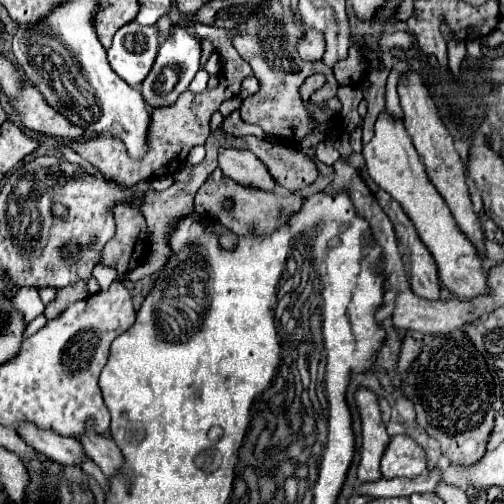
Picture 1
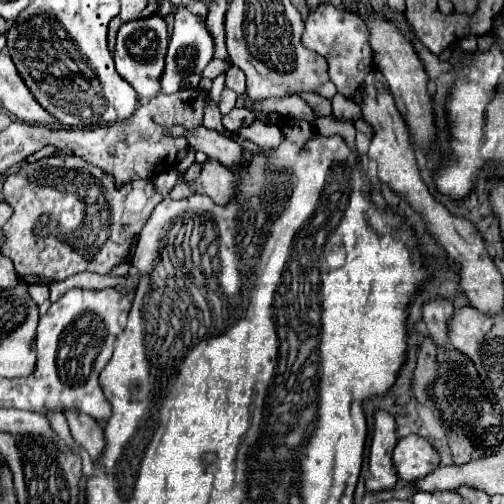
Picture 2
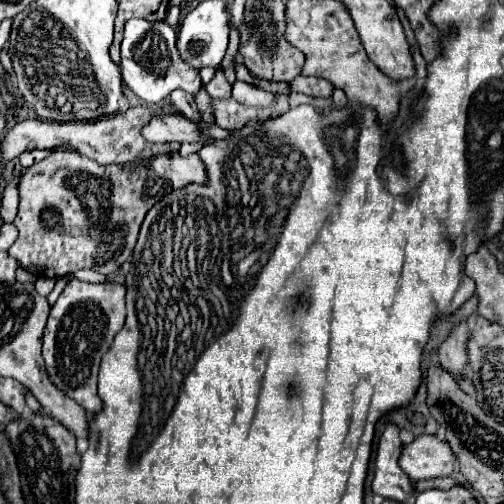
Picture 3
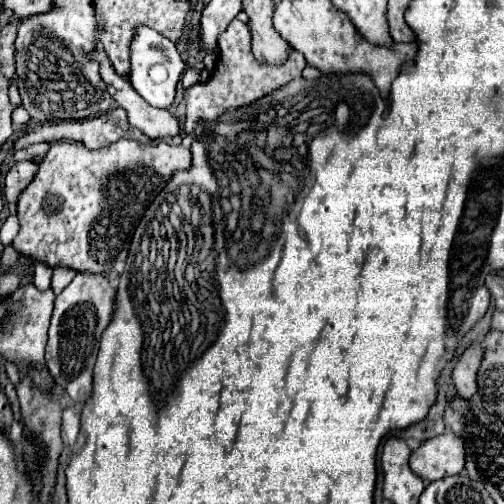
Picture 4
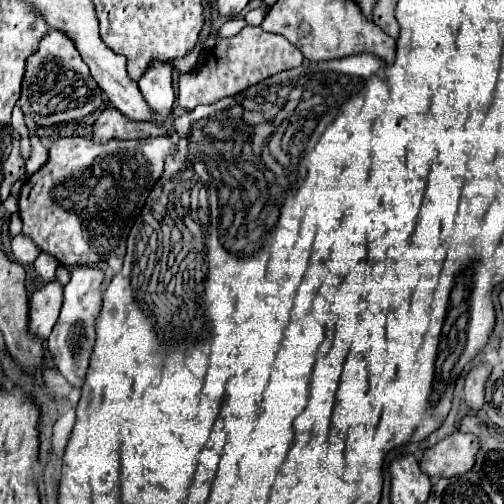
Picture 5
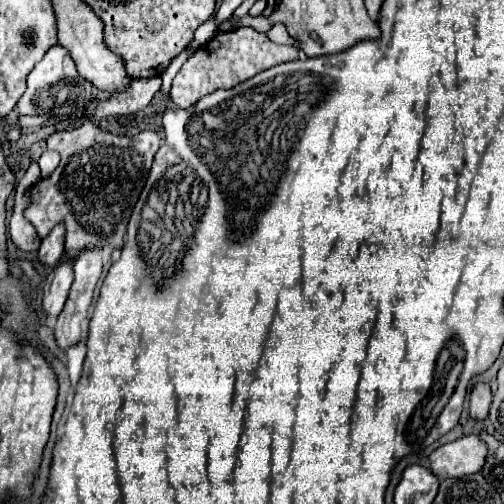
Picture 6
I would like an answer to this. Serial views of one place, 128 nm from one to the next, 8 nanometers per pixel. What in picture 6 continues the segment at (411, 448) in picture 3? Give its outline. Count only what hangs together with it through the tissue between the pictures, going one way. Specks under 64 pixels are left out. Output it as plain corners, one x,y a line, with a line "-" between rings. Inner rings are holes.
476,434
462,436
454,442
438,446
430,454
430,470
440,480
474,474
482,468
484,456
486,444

